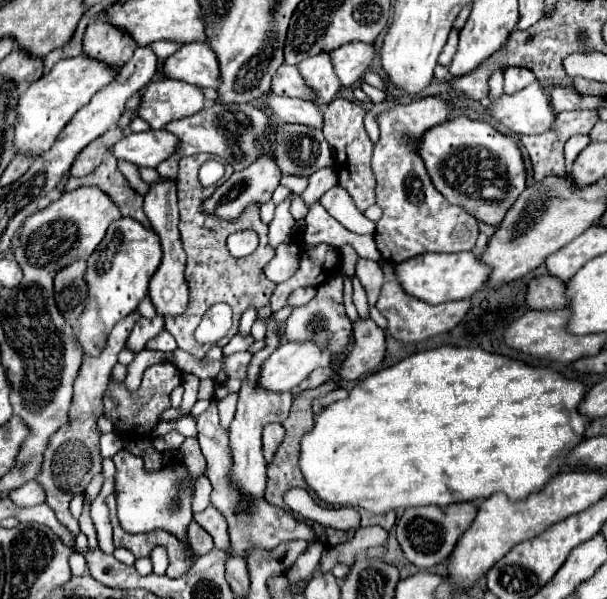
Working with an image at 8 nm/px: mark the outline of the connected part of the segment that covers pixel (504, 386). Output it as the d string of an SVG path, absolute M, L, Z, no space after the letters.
M438 347L430 351L414 353L392 367L380 369L366 379L358 381L346 399L334 401L322 409L322 413L314 419L314 427L302 437L300 441L300 469L308 483L308 487L318 493L318 497L330 505L350 505L362 507L374 515L382 515L386 511L406 509L406 507L420 507L420 505L438 505L446 507L450 503L460 501L476 501L486 499L494 493L506 493L512 501L528 497L536 489L542 489L552 475L558 473L558 467L564 467L564 459L568 449L576 447L584 439L584 427L588 427L590 419L578 413L578 403L582 401L586 387L580 381L564 379L560 373L552 369L538 369L526 365L518 359L510 359L504 355L488 353L484 349L474 347Z

